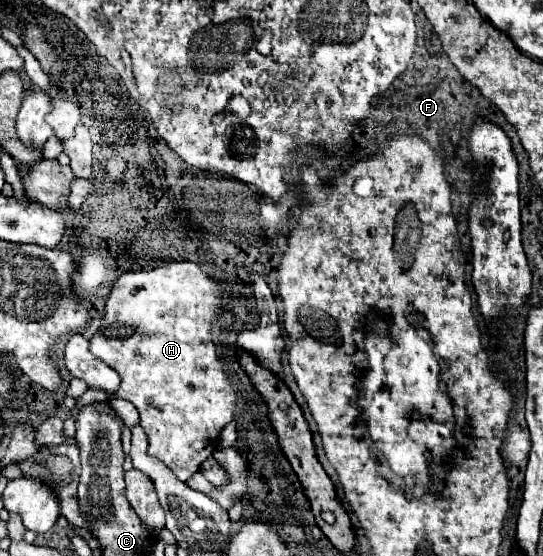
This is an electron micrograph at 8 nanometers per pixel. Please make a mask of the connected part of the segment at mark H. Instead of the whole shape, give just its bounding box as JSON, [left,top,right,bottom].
[90,262,249,482]

